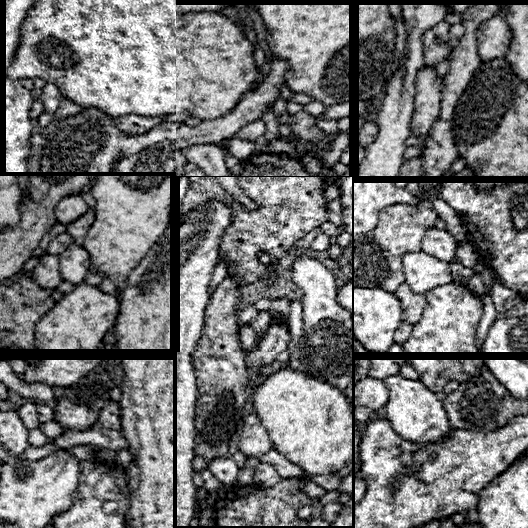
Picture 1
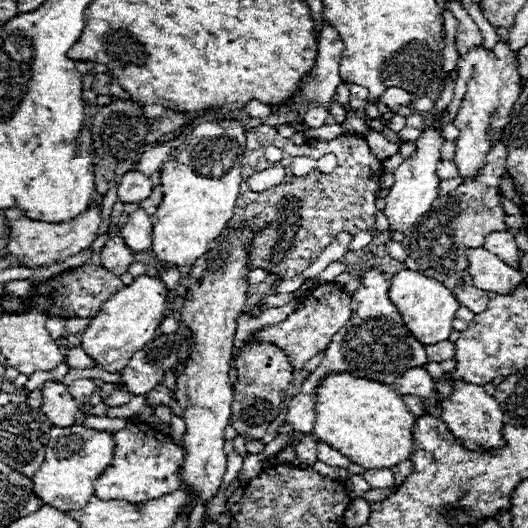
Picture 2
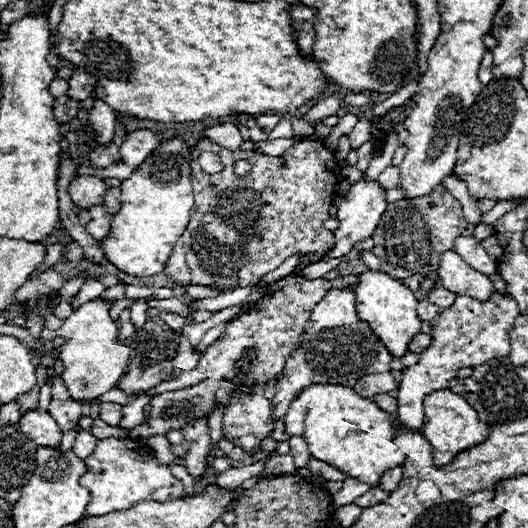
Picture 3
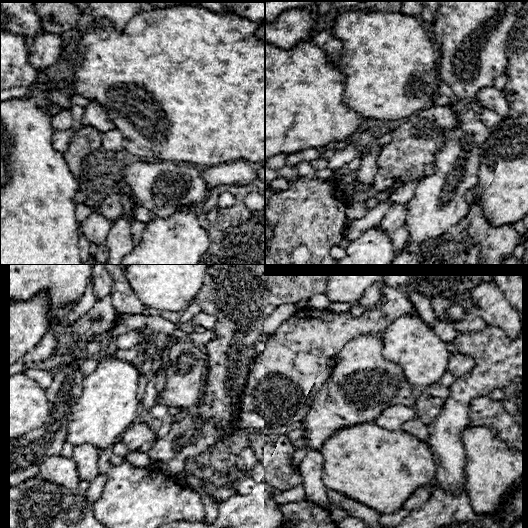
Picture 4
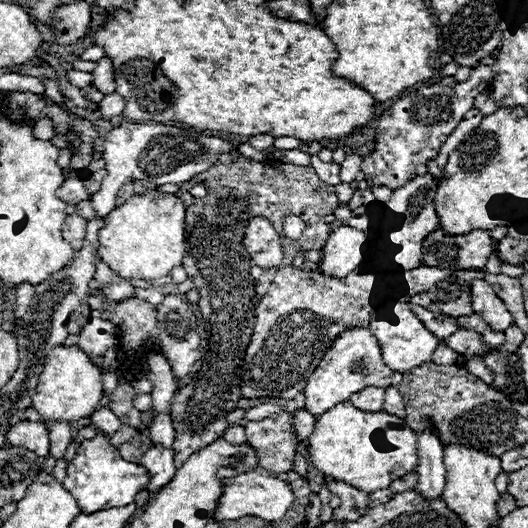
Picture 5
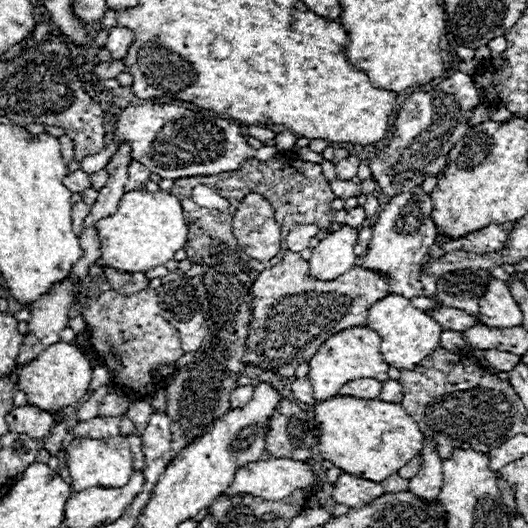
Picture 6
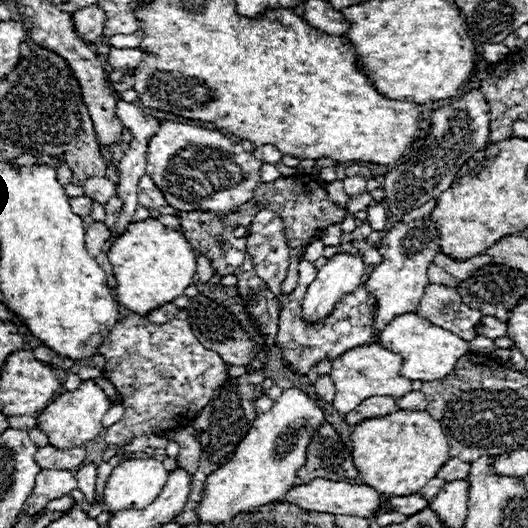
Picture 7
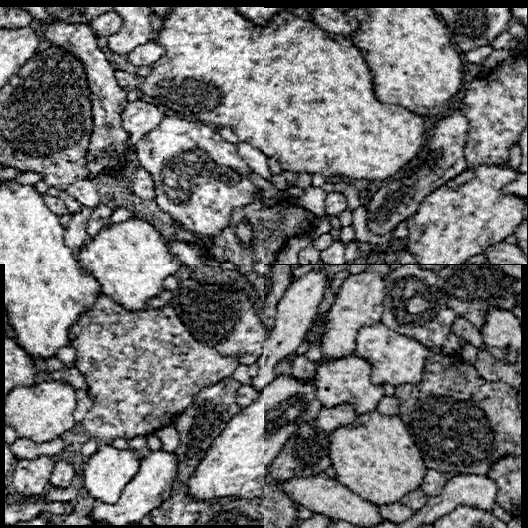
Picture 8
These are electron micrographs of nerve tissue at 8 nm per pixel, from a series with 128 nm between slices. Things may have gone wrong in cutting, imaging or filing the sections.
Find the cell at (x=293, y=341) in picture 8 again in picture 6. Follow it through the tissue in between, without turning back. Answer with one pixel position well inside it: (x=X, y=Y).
(x=335, y=258)

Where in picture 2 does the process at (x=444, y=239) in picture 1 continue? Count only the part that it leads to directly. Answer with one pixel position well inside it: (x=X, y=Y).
(x=504, y=245)

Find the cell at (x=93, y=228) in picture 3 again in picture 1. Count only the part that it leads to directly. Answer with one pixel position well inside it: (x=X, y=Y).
(x=75, y=261)

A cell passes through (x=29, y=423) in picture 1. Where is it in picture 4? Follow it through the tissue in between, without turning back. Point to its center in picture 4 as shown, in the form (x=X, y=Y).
(x=87, y=458)

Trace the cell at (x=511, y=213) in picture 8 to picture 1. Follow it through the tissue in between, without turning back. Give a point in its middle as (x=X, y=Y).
(x=504, y=131)

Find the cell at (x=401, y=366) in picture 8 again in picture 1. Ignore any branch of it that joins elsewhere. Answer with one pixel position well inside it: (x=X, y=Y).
(x=375, y=315)

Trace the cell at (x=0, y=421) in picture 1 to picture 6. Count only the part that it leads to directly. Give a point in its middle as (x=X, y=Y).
(x=36, y=424)

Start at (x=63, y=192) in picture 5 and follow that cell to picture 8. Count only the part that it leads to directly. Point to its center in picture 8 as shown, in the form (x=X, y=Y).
(x=58, y=206)

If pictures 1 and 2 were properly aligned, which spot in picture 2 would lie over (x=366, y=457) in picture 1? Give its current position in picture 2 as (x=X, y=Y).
(x=407, y=439)

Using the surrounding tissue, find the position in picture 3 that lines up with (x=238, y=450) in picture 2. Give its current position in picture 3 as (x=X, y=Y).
(x=223, y=462)

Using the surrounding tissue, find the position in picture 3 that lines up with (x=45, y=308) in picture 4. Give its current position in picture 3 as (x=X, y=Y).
(x=14, y=266)

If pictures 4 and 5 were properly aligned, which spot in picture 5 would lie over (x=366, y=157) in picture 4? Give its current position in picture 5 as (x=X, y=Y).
(x=357, y=136)

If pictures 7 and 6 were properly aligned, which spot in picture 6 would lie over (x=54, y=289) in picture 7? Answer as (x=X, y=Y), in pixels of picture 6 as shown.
(x=35, y=259)

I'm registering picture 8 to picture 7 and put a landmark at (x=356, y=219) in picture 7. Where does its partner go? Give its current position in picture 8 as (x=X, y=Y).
(x=339, y=229)

